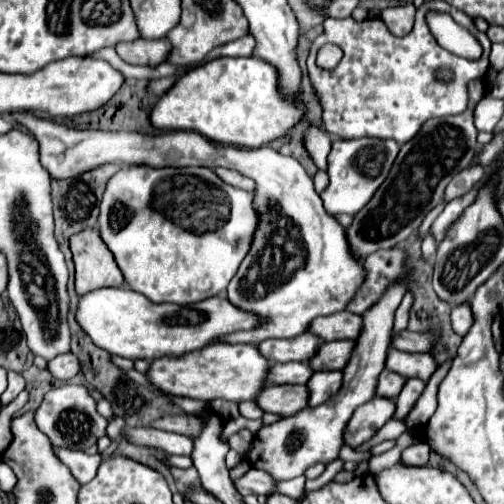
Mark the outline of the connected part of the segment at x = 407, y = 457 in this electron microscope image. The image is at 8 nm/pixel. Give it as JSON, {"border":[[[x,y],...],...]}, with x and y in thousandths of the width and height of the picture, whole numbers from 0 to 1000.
{"border":[[[843,875],[808,887],[796,903],[796,915],[804,923],[847,923],[847,911],[851,911],[851,883]]]}

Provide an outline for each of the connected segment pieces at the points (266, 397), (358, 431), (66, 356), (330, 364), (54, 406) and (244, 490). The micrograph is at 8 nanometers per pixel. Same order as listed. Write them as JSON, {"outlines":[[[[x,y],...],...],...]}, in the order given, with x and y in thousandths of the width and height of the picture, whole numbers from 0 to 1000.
{"outlines":[[[[534,764],[522,768],[506,800],[526,819],[546,819],[554,827],[573,827],[593,812],[609,808],[609,768],[597,764]]],[[[736,792],[732,800],[716,804],[685,847],[681,875],[696,891],[728,879],[784,819],[784,800],[776,792]]],[[[121,700],[93,720],[93,736],[109,752],[145,752],[157,740],[157,712],[145,700]]],[[[657,677],[657,681],[637,681],[625,696],[625,704],[609,716],[621,736],[637,732],[681,732],[692,696],[700,696],[700,677]]],[[[125,764],[101,772],[89,784],[77,812],[69,815],[69,839],[97,867],[105,883],[161,891],[161,895],[185,895],[192,871],[208,863],[208,847],[212,847],[212,835],[192,819],[188,792],[177,784],[173,768],[161,764]]],[[[498,927],[486,942],[478,942],[474,950],[466,950],[466,966],[478,982],[494,982],[494,978],[514,978],[514,982],[538,982],[542,978],[542,958],[546,950],[518,935],[518,931],[506,931]]]]}

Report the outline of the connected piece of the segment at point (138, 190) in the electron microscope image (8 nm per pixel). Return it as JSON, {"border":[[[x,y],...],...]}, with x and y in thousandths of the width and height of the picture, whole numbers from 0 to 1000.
{"border":[[[264,327],[240,335],[212,363],[196,409],[196,458],[260,577],[308,601],[387,601],[442,581],[486,498],[494,498],[494,474],[502,450],[510,450],[510,423],[498,399],[502,387],[494,379],[438,363],[419,335],[304,335]]]}

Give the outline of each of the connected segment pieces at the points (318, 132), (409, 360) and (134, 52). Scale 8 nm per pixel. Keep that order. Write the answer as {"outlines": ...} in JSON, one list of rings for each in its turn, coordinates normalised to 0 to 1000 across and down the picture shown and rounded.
{"outlines":[[[[617,248],[617,252],[609,252],[609,260],[601,268],[601,288],[605,288],[613,312],[621,315],[621,323],[629,327],[629,335],[649,339],[649,308],[657,296],[653,264],[633,248]]],[[[772,692],[764,712],[764,732],[784,736],[804,748],[831,748],[843,760],[863,740],[867,720],[855,700],[804,700],[792,692]]],[[[272,77],[264,85],[236,85],[228,97],[260,129],[312,133],[335,117],[343,93],[335,77]]]]}

